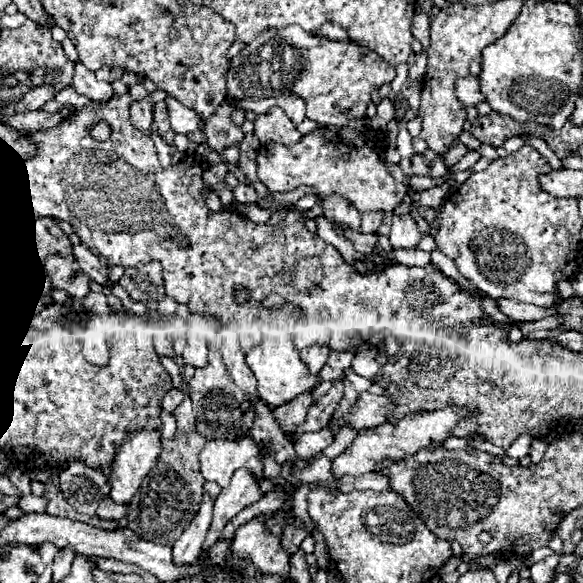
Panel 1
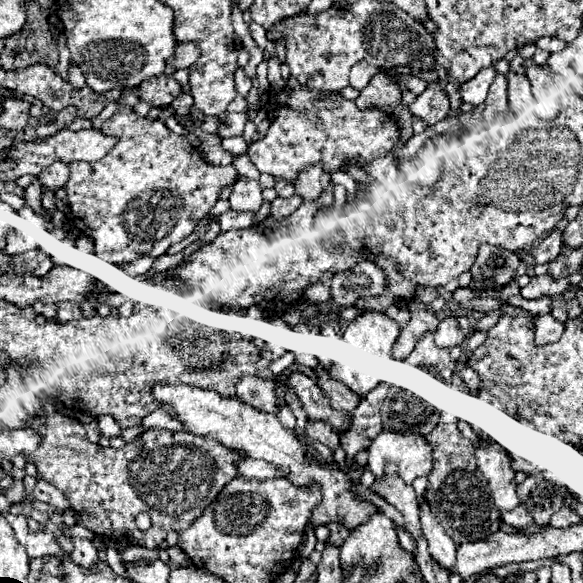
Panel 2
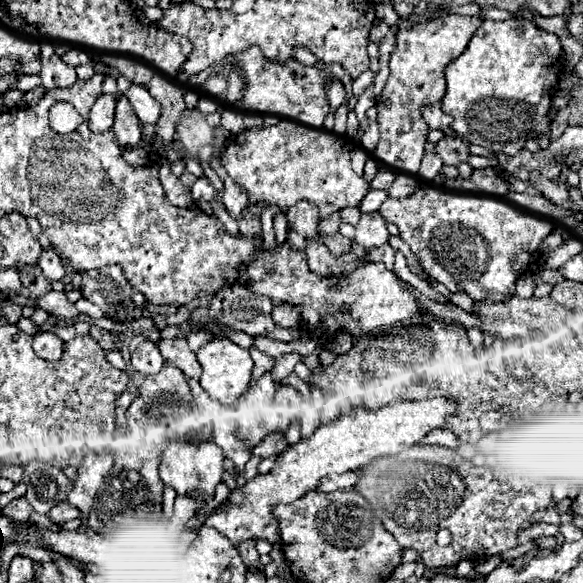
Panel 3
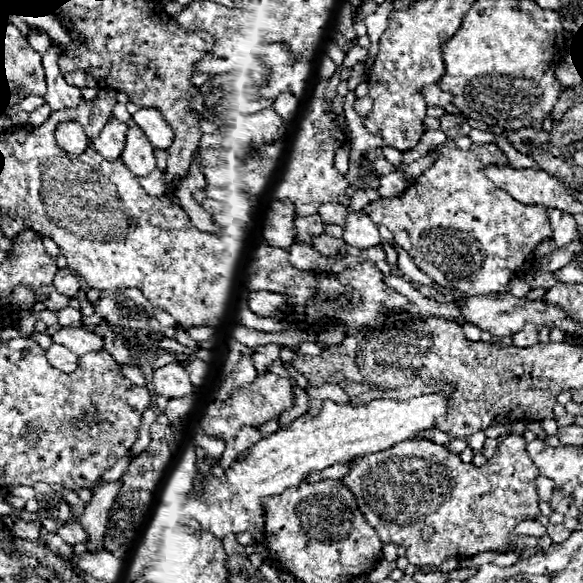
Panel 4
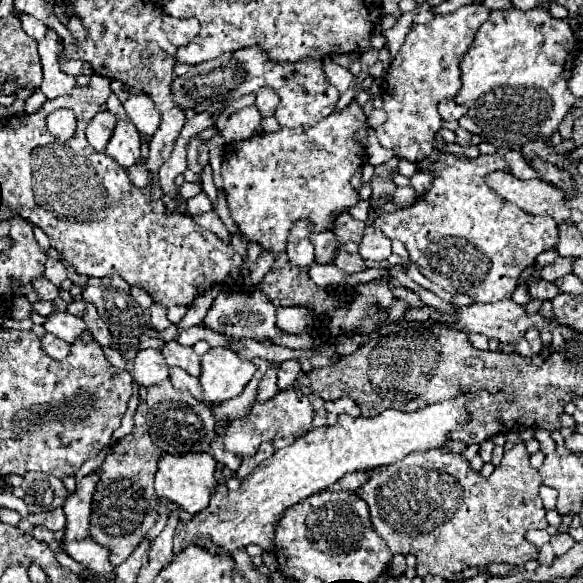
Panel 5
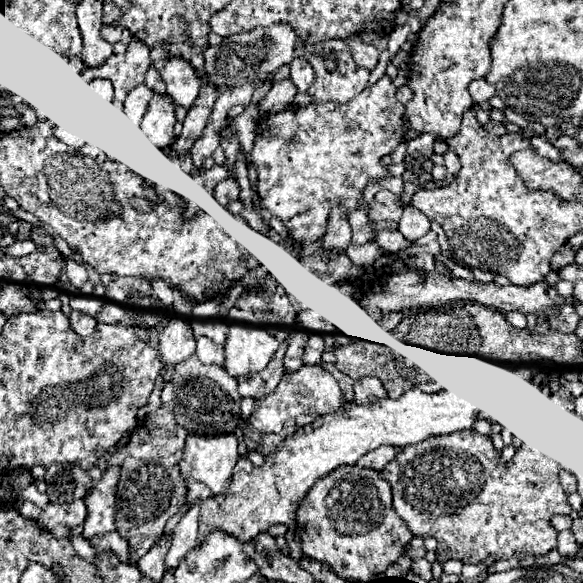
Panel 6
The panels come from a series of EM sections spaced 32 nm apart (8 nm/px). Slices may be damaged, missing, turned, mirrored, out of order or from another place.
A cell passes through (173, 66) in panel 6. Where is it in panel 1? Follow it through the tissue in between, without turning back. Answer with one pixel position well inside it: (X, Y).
(184, 120)

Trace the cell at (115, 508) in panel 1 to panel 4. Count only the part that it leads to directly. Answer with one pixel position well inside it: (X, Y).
(74, 534)

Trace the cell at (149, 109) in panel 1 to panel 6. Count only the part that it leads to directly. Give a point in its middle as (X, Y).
(135, 107)

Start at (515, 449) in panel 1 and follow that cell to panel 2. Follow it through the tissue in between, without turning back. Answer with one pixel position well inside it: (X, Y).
(109, 428)

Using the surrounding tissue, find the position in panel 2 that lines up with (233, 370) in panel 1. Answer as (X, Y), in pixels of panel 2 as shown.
(412, 345)

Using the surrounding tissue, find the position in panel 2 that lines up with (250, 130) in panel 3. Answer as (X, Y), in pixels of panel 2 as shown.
(370, 105)

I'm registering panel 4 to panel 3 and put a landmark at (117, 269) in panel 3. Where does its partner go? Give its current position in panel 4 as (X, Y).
(138, 290)

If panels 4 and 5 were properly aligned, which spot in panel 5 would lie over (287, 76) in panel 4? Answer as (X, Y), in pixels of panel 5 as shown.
(266, 74)

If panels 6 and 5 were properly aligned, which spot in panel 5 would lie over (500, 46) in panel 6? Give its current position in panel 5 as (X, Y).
(472, 69)

